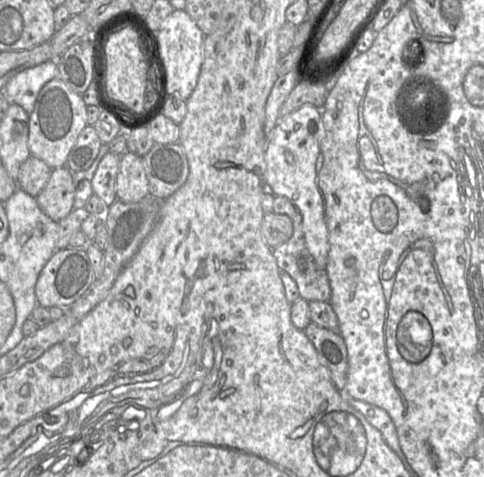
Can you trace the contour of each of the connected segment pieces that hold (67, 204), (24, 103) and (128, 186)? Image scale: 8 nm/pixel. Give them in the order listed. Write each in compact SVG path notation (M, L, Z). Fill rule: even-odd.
M66 167L52 169L48 182L36 197L42 212L59 222L74 209L75 187L72 172Z
M49 60L13 76L5 85L3 92L10 103L20 105L30 116L40 90L56 77L57 61Z
M126 151L121 155L116 178L116 197L123 203L136 203L150 196L149 181L142 157Z

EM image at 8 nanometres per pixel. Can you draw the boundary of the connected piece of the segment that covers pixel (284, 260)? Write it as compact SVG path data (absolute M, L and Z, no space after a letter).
M283 196L274 197L273 212L278 215L285 215L289 217L293 225L291 238L284 244L273 249L273 257L275 258L278 267L288 273L295 281L300 298L306 300L307 302L329 302L331 298L331 288L328 275L325 268L321 268L316 264L306 247L300 212L289 199Z

